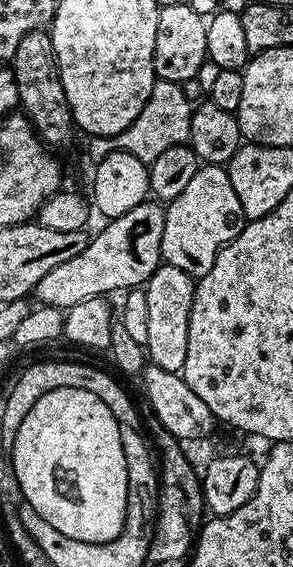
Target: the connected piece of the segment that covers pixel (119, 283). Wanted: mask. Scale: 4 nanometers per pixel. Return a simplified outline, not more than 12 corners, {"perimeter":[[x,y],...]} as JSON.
{"perimeter":[[147,200],[34,285],[46,308],[145,287],[165,216]]}

